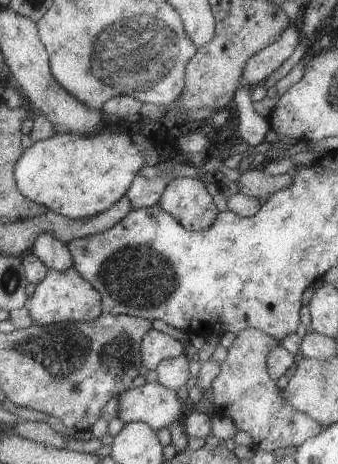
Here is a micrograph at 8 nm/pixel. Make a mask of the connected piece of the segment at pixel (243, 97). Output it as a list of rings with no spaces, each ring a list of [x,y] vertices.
[[[239,87],[233,95],[232,102],[235,104],[235,123],[237,135],[243,143],[257,146],[264,142],[265,133],[269,127],[269,119],[255,113],[251,103],[251,87]]]

